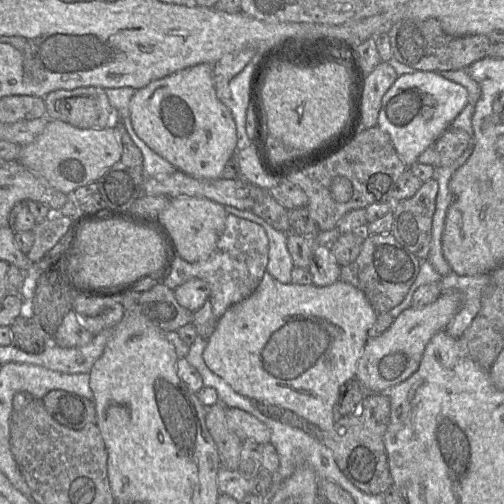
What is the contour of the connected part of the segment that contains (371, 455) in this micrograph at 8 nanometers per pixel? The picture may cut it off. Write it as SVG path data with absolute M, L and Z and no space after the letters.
M387 393L365 395L357 412L343 416L328 431L321 430L306 419L280 406L263 401L250 401L264 416L300 429L328 447L343 474L362 492L371 495L383 494L393 485L383 441L391 411L390 398Z

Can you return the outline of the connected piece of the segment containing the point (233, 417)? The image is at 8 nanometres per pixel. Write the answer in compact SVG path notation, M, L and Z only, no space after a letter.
M226 408L226 420L230 430L242 441L250 439L258 444L270 443L270 429L251 414L237 408Z

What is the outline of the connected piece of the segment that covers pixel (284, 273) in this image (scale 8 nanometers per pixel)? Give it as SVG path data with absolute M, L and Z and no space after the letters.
M224 206L224 208L227 214L257 223L264 228L269 240L266 271L283 284L292 283L291 272L294 265L287 248L287 234L274 229L269 223L251 211L239 210L232 206Z

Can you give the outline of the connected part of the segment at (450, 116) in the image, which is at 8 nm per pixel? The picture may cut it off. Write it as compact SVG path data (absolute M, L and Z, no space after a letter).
M416 71L413 74L403 74L397 77L384 94L377 126L389 134L399 157L410 167L449 128L467 103L467 90L438 72Z

